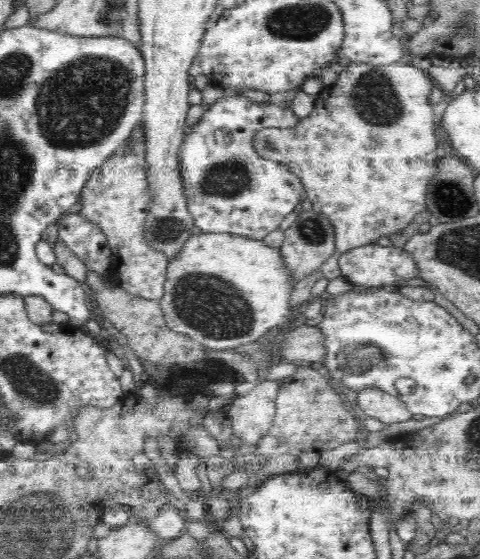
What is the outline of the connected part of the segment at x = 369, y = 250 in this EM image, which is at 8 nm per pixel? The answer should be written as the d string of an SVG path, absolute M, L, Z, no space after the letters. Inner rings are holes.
M365 244L354 247L338 257L340 276L345 278L356 289L377 289L383 287L406 286L406 282L413 278L421 278L413 256L404 248L395 246L379 246L378 244Z

